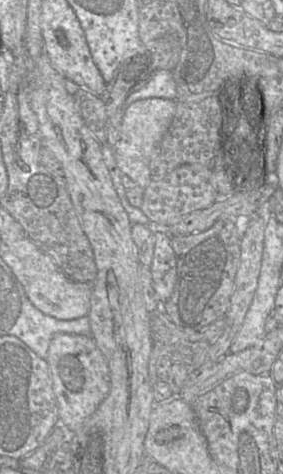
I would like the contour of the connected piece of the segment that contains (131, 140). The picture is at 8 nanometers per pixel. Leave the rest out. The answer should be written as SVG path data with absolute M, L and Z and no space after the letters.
M165 98L137 100L124 110L118 138L112 151L121 172L144 188L152 181L150 160L153 152L169 129L175 112L176 101Z

